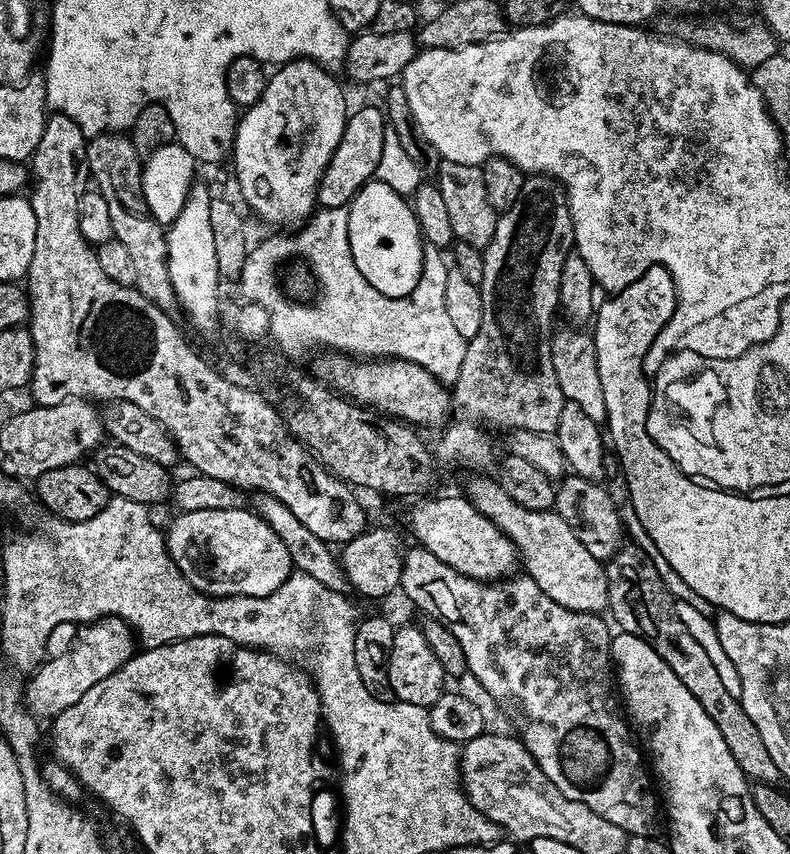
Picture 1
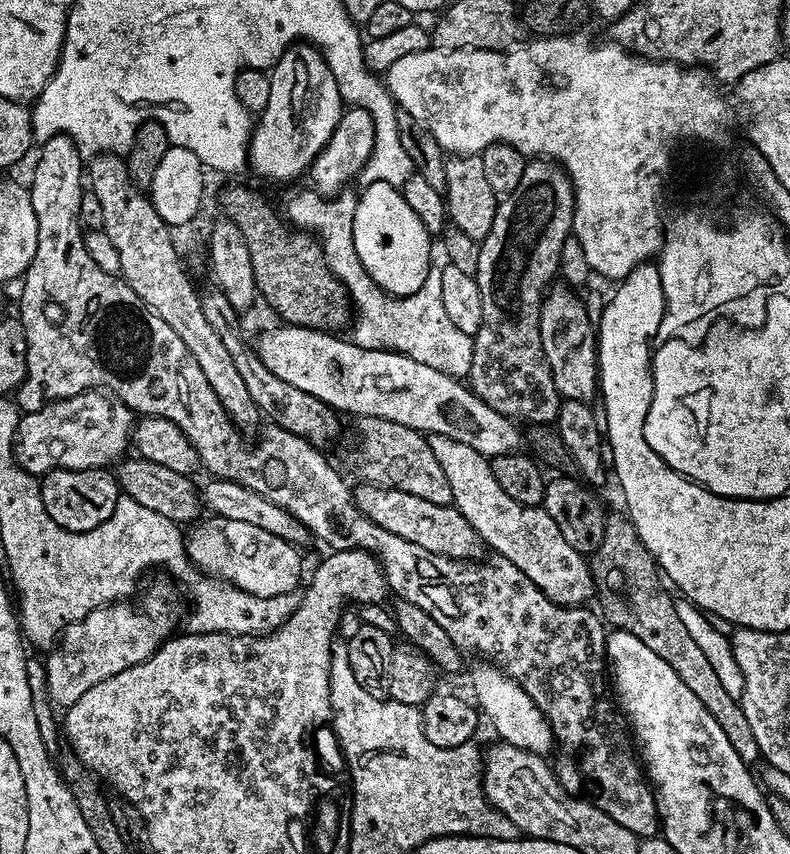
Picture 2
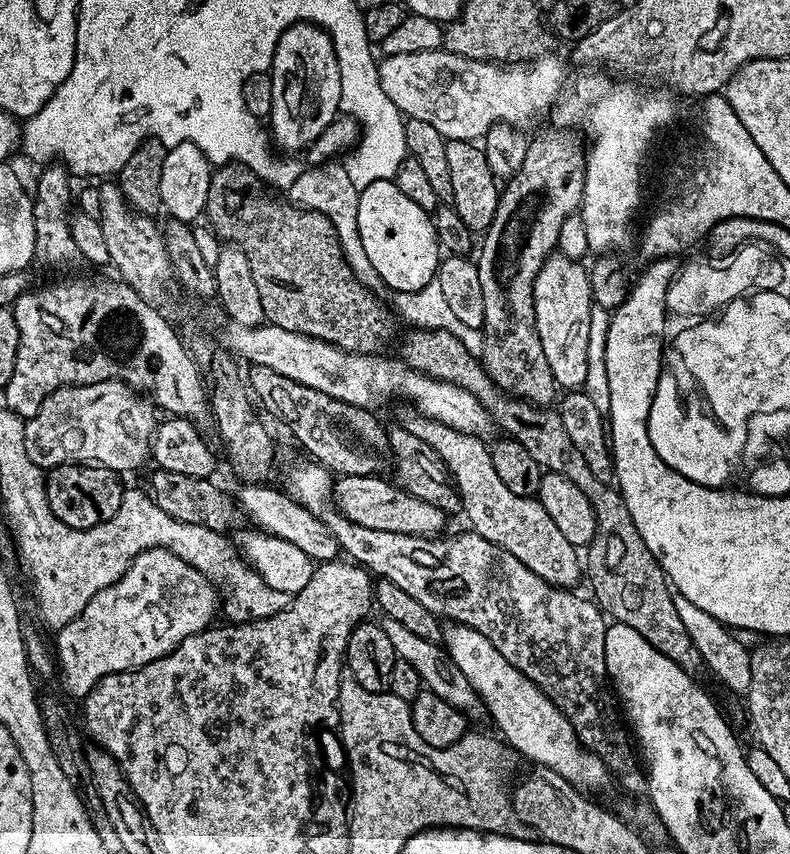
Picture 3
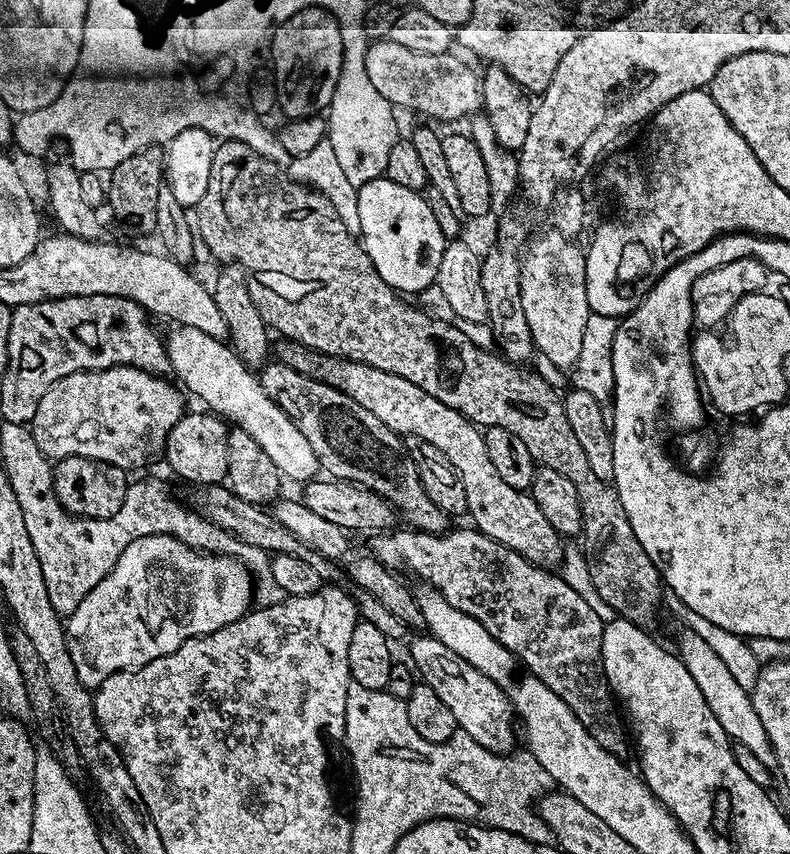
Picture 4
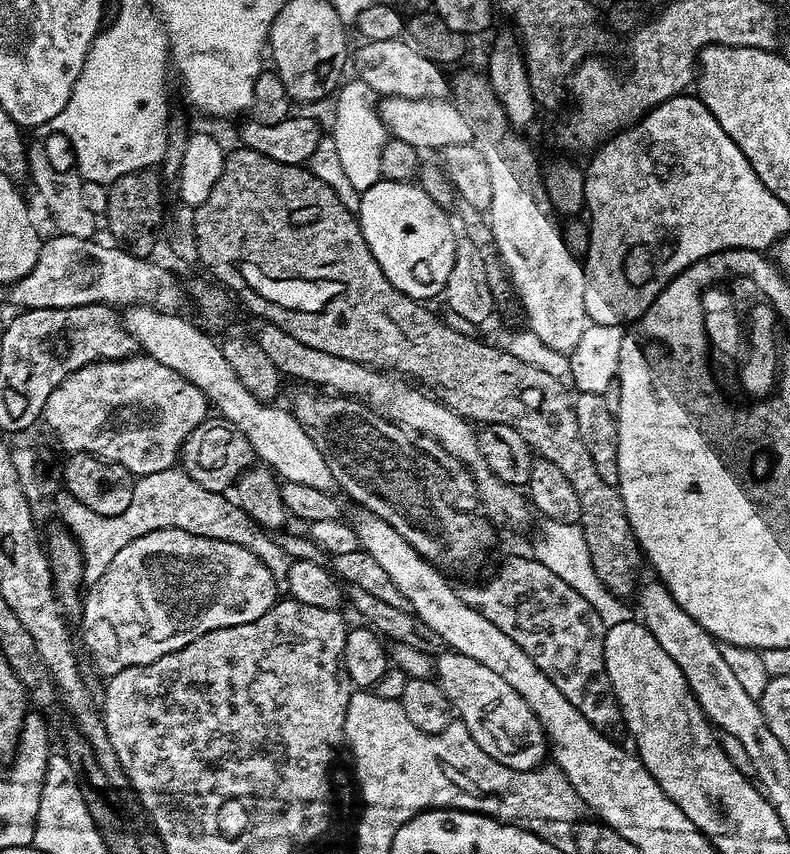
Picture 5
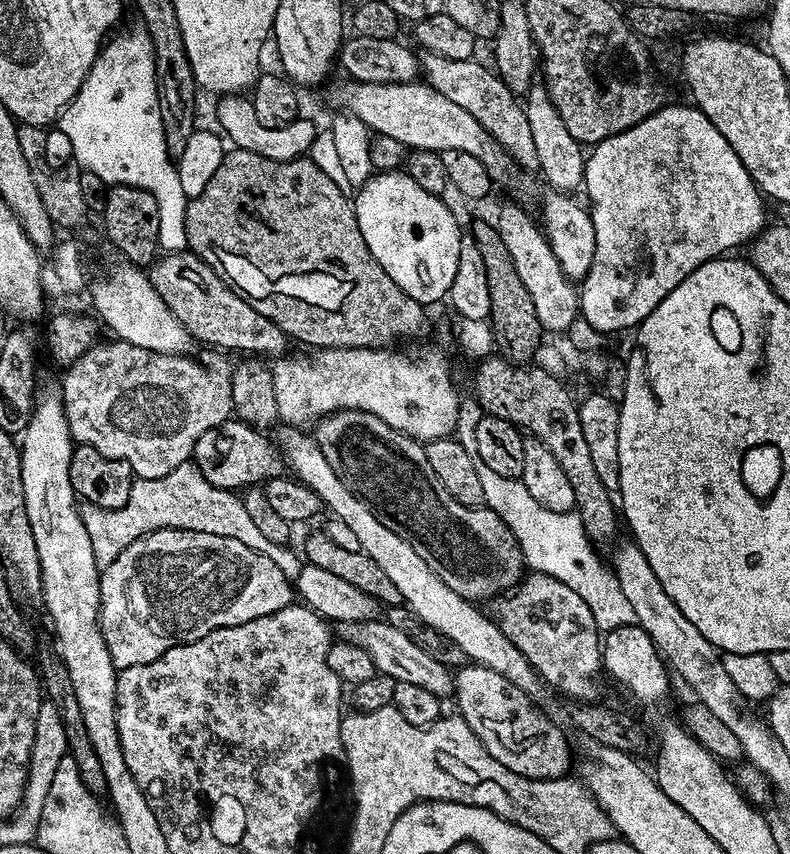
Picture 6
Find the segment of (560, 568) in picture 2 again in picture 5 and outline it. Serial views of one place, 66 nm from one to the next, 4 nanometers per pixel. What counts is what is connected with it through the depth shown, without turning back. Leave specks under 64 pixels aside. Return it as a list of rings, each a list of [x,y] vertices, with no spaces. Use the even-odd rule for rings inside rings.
[[[270,322],[261,323],[259,326],[261,328],[258,343],[262,346],[262,350],[266,350],[266,354],[270,354],[270,362],[274,362],[274,366],[285,377],[293,376],[294,379],[304,383],[301,385],[315,386],[332,394],[350,396],[354,400],[366,402],[369,408],[385,416],[393,424],[399,424],[409,433],[421,432],[424,436],[432,436],[433,442],[440,444],[443,453],[458,458],[472,472],[474,482],[478,486],[480,508],[489,521],[497,525],[509,524],[512,528],[527,522],[530,504],[525,493],[519,487],[502,482],[502,478],[498,478],[492,473],[490,466],[486,466],[480,449],[480,438],[473,421],[464,419],[435,396],[387,371],[377,370],[367,364],[350,362],[334,354],[326,354],[326,350],[314,350],[314,346],[298,342],[298,338],[286,334],[286,330]]]

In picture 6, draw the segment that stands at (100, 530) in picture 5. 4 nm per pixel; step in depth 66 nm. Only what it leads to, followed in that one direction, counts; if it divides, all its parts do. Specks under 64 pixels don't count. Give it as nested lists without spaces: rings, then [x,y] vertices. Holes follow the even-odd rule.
[[[193,462],[170,470],[162,478],[137,479],[130,490],[126,506],[99,508],[93,504],[79,505],[80,517],[90,534],[96,564],[103,570],[138,538],[163,528],[181,532],[205,532],[238,538],[245,542],[259,541],[258,526],[246,511],[243,499],[235,491],[211,485]]]

